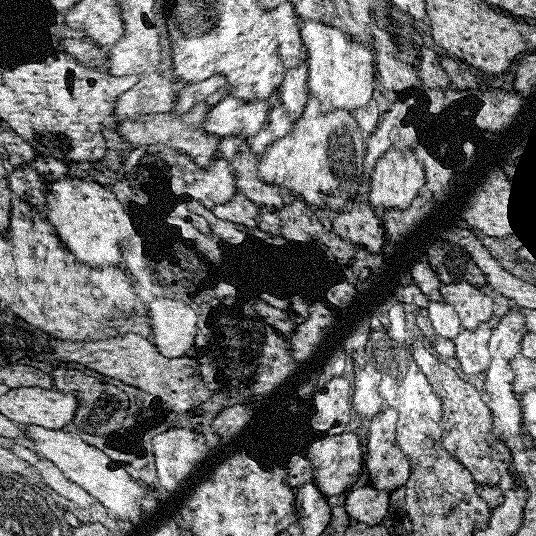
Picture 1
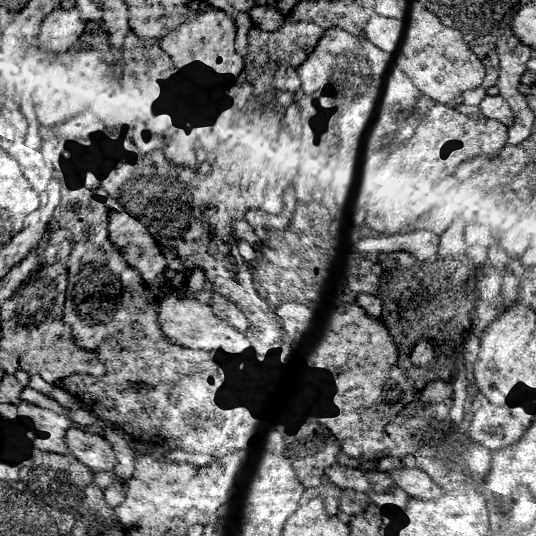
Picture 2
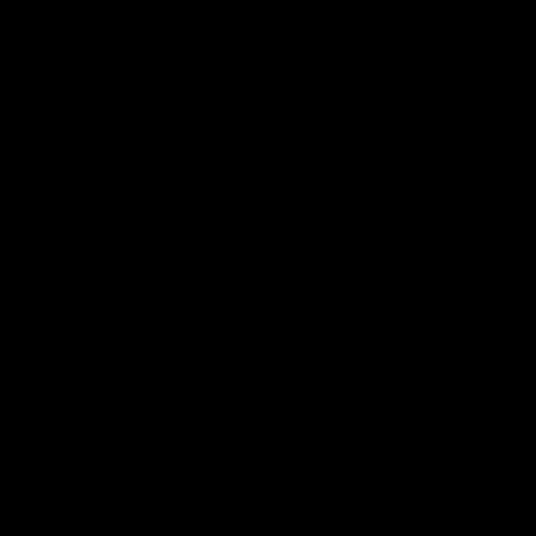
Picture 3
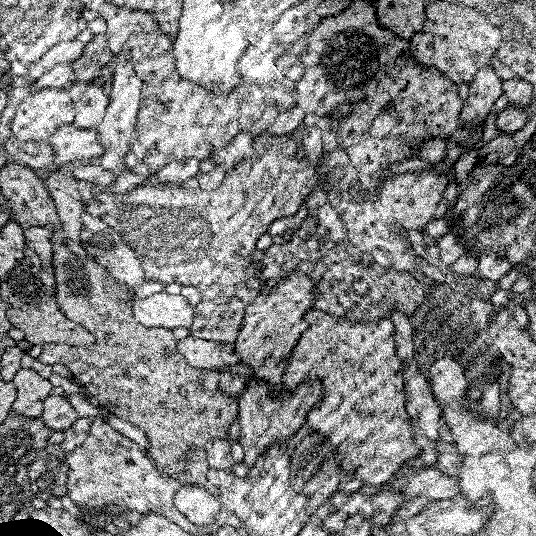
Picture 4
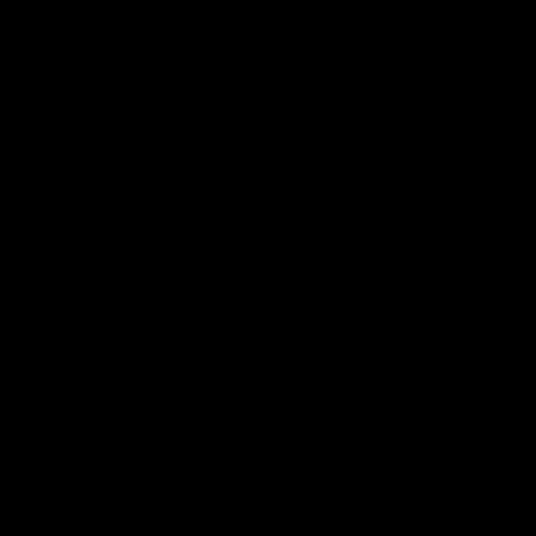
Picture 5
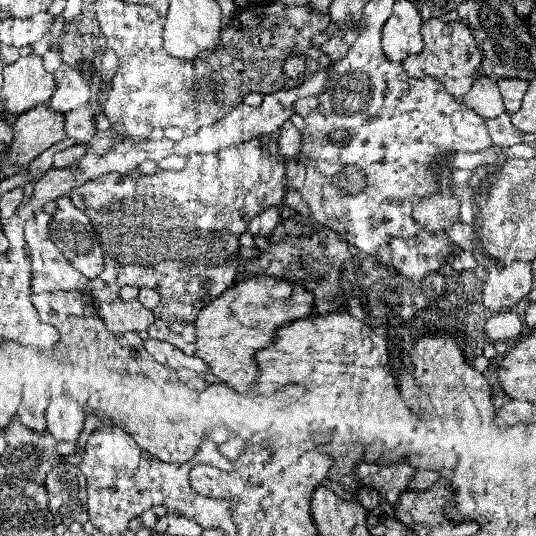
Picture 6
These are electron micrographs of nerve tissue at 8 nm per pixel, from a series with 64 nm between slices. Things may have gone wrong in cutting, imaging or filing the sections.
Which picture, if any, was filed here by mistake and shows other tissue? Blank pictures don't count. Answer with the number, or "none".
1

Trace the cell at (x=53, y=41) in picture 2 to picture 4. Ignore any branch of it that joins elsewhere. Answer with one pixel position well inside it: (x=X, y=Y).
(x=68, y=51)

